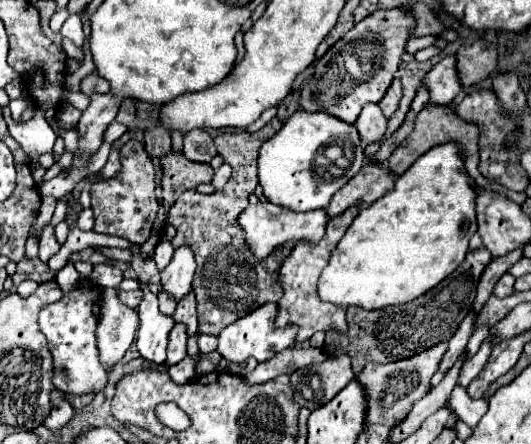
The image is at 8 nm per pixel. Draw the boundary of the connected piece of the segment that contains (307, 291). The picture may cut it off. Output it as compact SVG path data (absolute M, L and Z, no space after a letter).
M361 204L359 206L351 206L347 208L343 214L331 218L327 222L327 228L325 228L325 236L319 240L317 246L309 246L307 242L299 242L295 244L295 248L291 250L291 254L287 256L287 260L281 264L279 268L279 278L277 282L281 284L283 288L283 298L277 302L279 306L279 312L277 312L277 318L275 318L275 324L277 328L283 328L283 326L297 326L299 332L295 336L295 342L303 342L303 340L309 340L311 334L315 334L317 330L337 330L337 332L345 332L347 330L347 322L345 322L345 308L339 308L335 304L327 304L327 302L321 302L319 296L317 296L317 280L319 280L319 274L323 272L323 268L327 266L327 260L333 252L333 248L337 246L337 240L341 240L341 236L345 234L345 230L349 228L349 224L353 222L353 218L357 216L357 212L361 210Z

